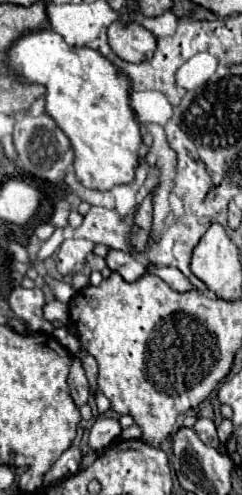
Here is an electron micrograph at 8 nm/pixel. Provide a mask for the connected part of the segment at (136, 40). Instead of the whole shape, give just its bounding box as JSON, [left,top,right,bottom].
[108,21,156,63]

